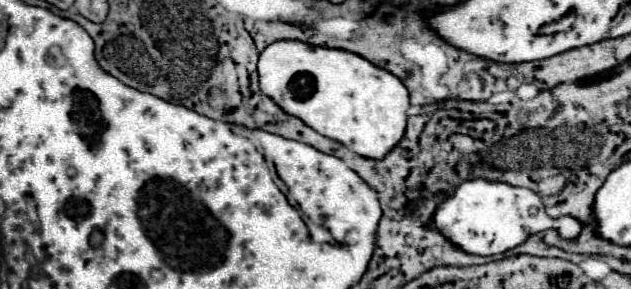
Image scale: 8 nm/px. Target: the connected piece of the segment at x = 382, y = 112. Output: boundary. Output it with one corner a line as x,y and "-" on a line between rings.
279,40
261,52
259,80
261,90
283,112
297,116
321,136
345,144
363,158
383,160
405,134
409,108
405,84
353,52

